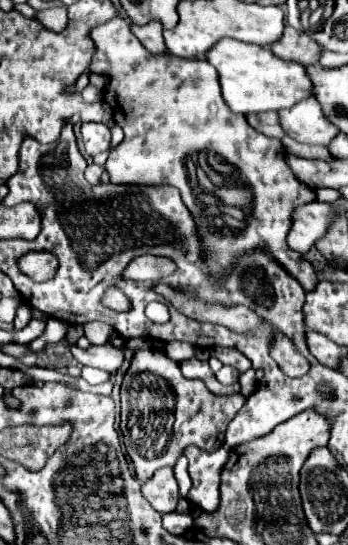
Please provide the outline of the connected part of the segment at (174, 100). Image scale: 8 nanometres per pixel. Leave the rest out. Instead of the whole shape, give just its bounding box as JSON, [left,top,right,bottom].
[90,17,316,291]

